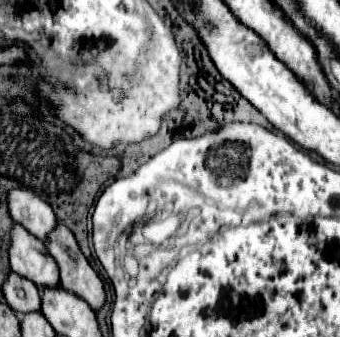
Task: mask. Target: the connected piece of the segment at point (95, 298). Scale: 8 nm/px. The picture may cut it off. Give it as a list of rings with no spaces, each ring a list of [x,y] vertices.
[[[57,224],[47,236],[47,250],[59,266],[59,282],[65,290],[85,298],[93,310],[99,310],[105,302],[103,282],[79,250],[73,232],[65,224]]]

